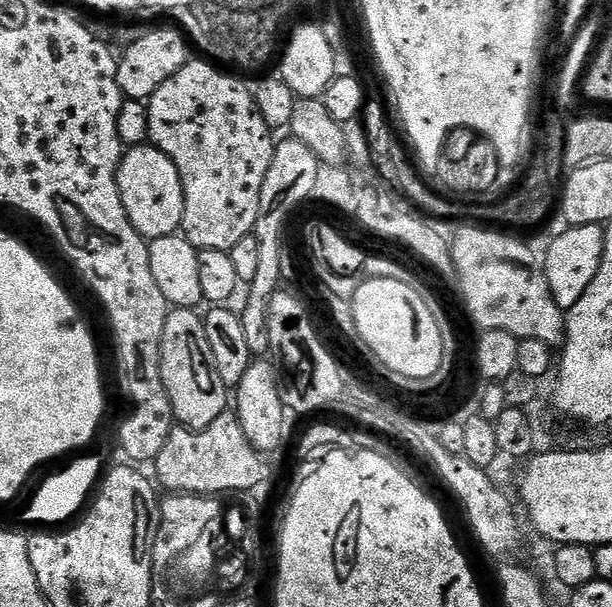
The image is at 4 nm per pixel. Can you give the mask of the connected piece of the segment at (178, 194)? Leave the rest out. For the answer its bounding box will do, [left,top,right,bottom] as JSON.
[117,144,185,240]

